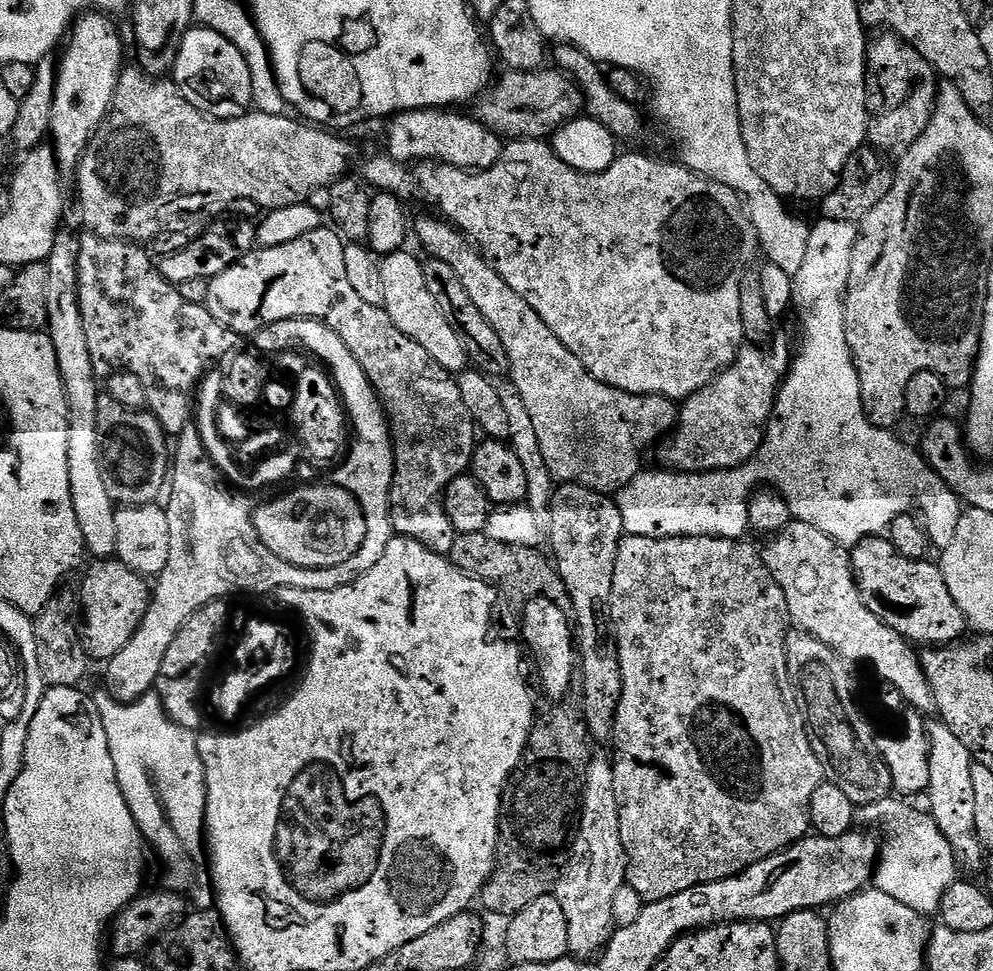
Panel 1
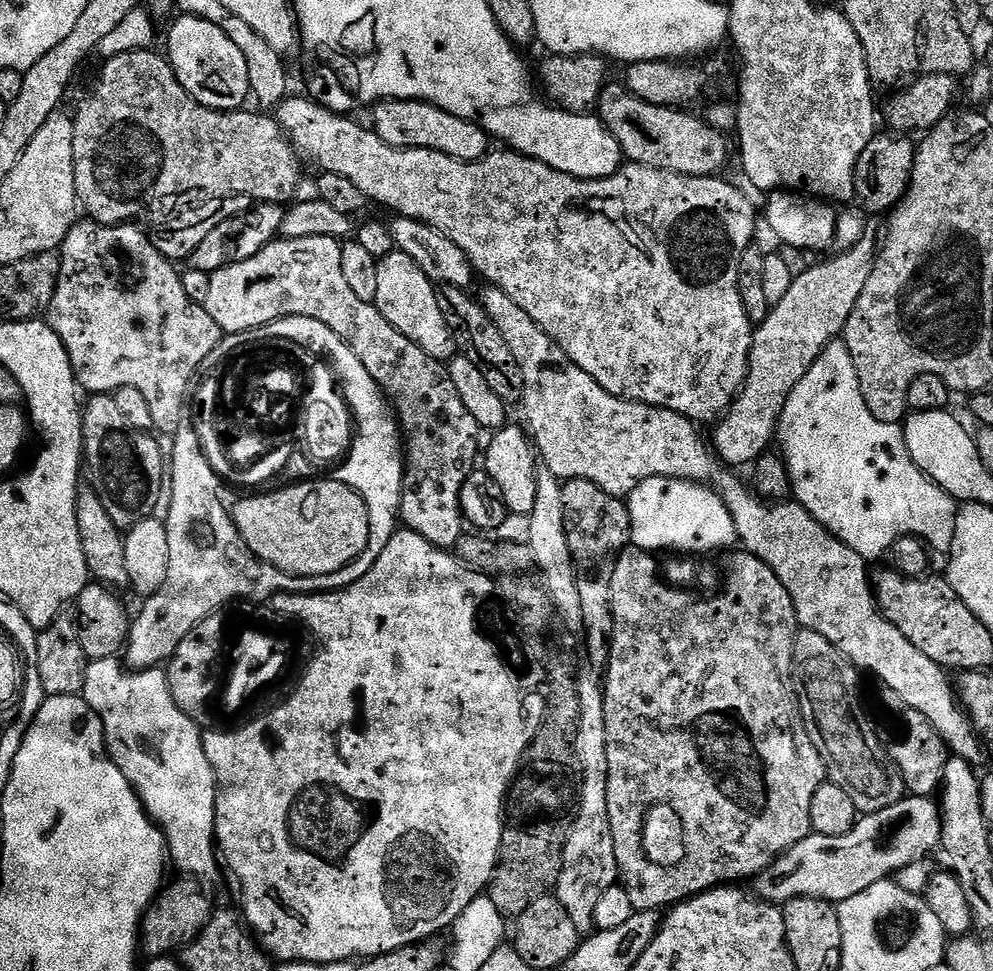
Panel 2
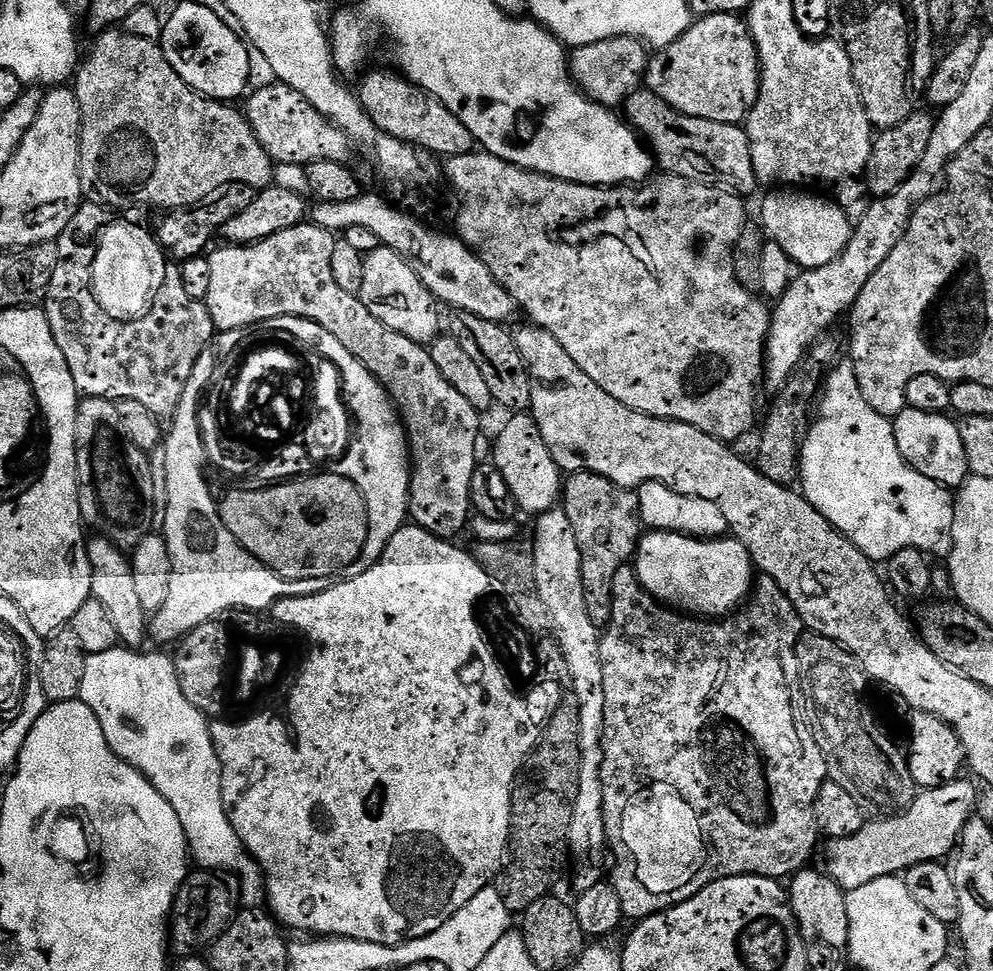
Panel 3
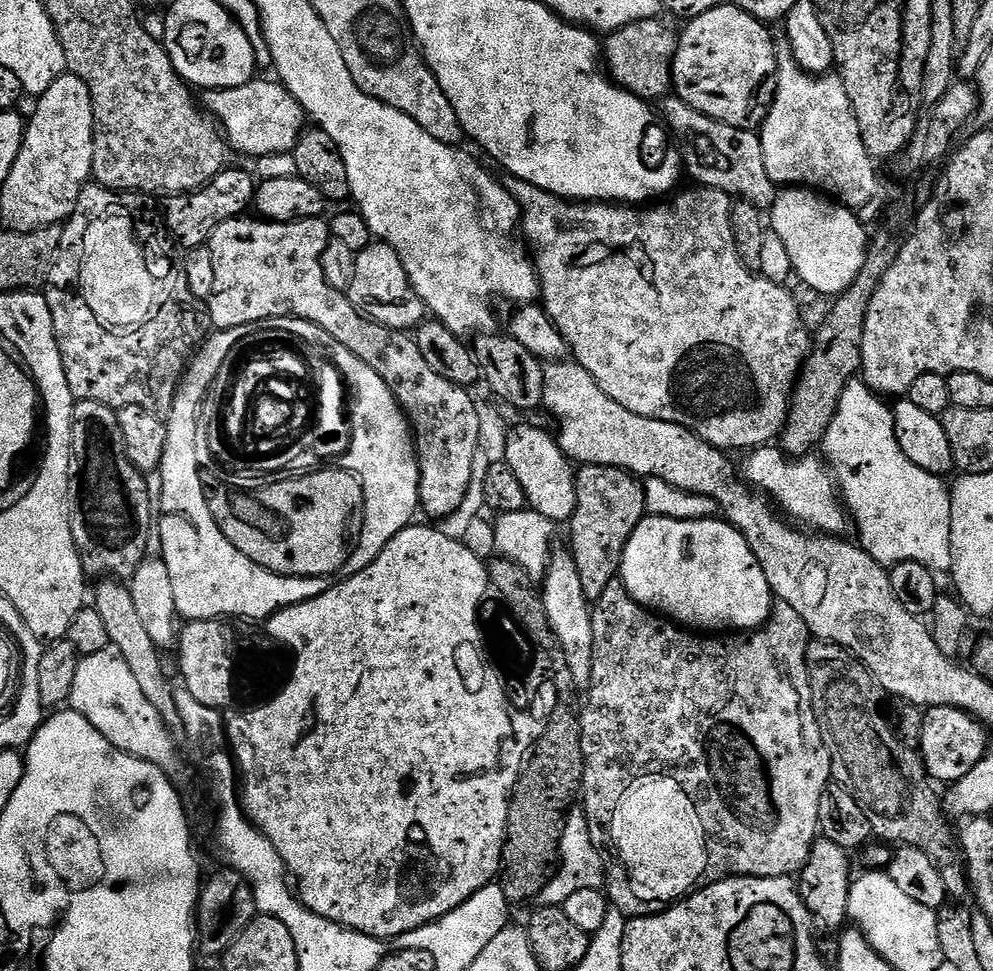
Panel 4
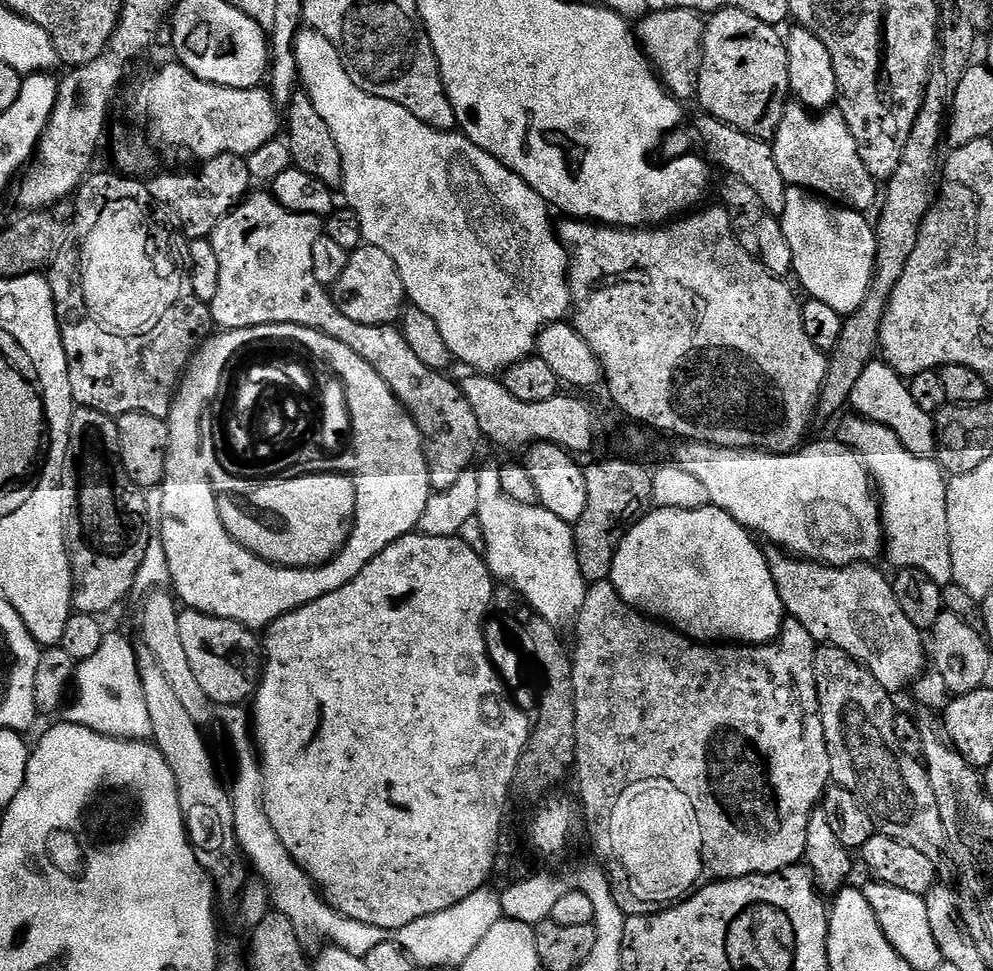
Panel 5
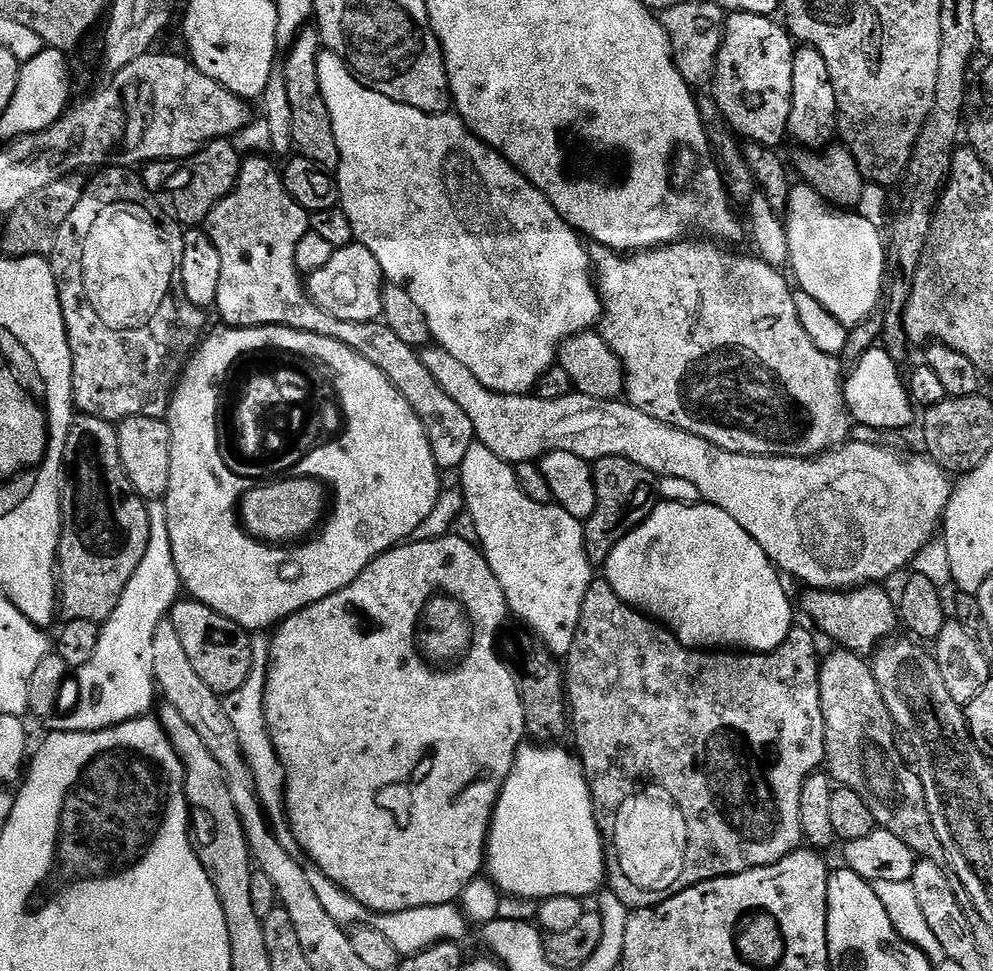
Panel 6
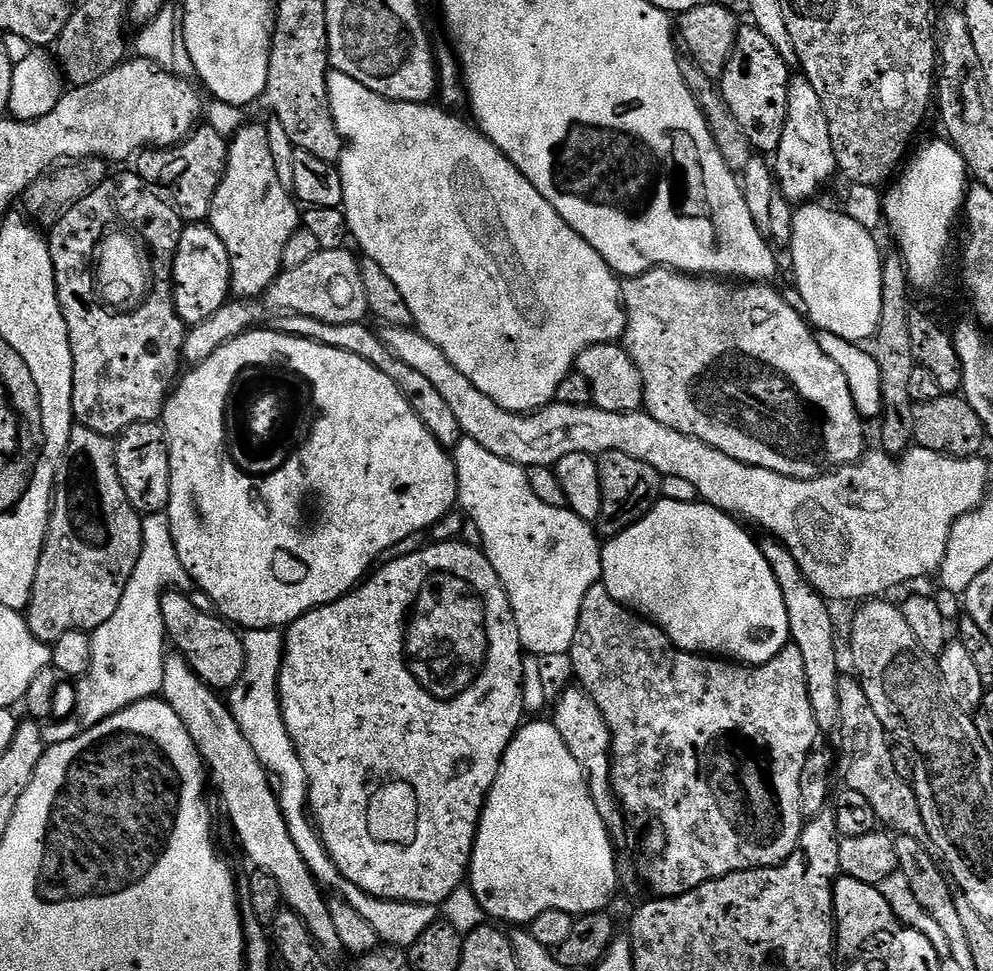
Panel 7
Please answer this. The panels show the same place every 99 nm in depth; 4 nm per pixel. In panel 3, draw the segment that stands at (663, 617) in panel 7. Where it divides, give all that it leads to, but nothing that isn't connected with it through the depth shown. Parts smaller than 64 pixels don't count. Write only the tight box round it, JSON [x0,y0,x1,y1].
[634,532,754,618]

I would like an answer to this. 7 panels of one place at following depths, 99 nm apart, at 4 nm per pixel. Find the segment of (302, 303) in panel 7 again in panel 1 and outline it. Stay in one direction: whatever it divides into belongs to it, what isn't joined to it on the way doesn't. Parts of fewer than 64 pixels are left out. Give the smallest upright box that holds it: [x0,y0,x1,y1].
[380,250,470,374]

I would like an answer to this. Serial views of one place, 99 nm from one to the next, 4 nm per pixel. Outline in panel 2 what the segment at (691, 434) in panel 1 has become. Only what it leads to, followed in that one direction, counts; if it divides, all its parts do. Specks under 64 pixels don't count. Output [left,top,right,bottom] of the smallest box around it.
[710,234,878,466]

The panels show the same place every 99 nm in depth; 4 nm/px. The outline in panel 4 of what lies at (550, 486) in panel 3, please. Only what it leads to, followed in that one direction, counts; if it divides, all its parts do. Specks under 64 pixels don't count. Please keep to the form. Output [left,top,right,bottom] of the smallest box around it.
[504,424,576,522]

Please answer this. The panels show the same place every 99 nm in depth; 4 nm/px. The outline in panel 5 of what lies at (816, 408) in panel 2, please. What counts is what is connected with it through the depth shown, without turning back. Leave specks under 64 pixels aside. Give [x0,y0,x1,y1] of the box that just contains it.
[838,418,953,583]

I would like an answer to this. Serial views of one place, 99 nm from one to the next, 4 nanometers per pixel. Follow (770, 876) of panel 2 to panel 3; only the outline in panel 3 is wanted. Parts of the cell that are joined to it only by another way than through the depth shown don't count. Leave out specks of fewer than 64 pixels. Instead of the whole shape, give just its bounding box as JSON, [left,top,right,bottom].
[823,778,976,893]

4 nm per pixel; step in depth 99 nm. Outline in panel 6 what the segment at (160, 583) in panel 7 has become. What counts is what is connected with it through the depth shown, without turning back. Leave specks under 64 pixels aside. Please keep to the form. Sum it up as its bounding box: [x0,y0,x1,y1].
[66,499,181,732]

